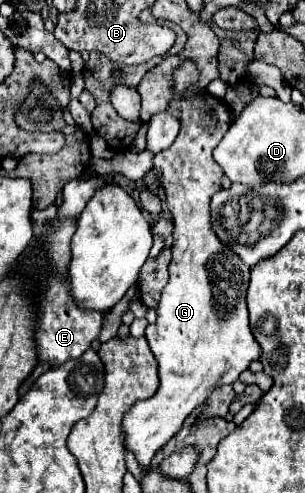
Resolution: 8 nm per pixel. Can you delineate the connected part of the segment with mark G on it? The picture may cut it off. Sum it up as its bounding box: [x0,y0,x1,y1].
[123,58,261,466]

